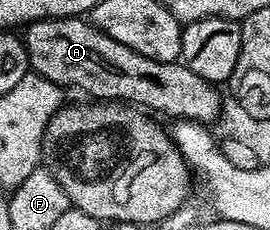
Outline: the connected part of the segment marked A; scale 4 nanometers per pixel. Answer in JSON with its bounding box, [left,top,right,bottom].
[24,16,222,126]

